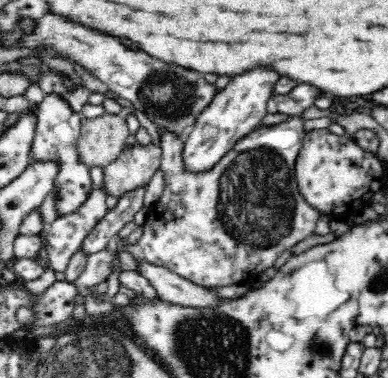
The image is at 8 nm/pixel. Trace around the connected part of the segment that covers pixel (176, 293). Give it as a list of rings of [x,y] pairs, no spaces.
[[[144,259],[136,260],[136,272],[148,280],[157,297],[164,301],[184,306],[208,307],[219,300],[209,289],[182,279],[165,267],[151,264]]]

